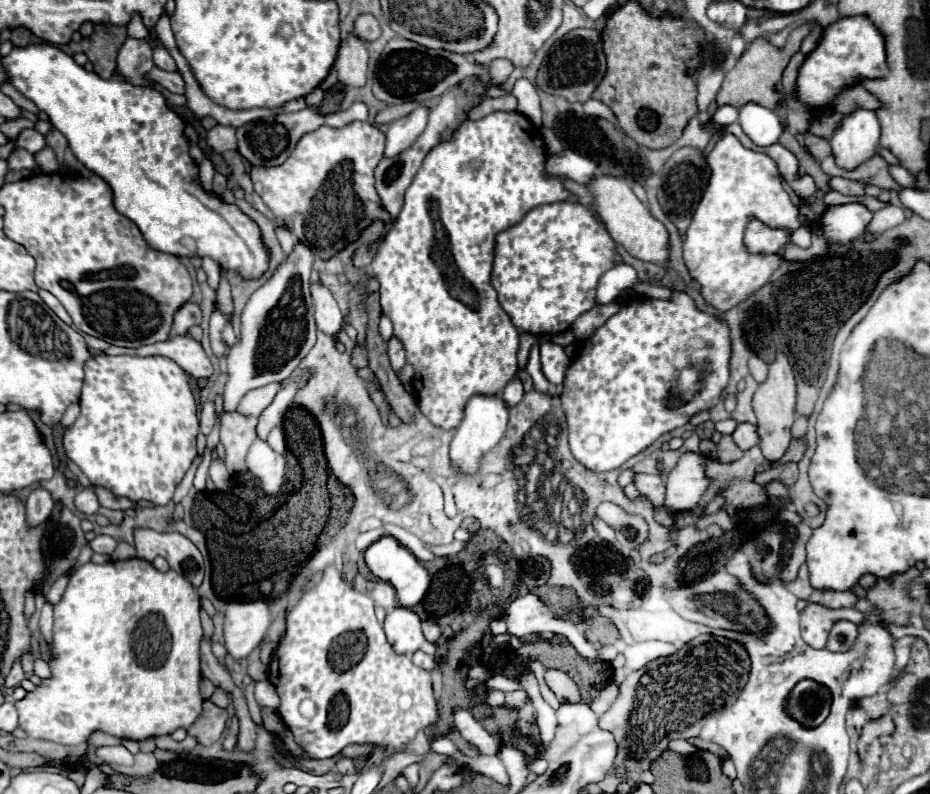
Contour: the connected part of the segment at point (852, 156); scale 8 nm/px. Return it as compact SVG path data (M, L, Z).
M858 110L850 116L844 116L842 128L834 132L830 146L832 156L836 156L836 164L840 168L858 168L868 162L878 148L880 142L880 122L874 112Z

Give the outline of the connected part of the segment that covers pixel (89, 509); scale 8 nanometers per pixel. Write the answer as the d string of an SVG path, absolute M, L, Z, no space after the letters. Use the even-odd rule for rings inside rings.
M84 488L84 490L76 496L74 502L76 502L76 508L78 508L80 512L84 512L84 514L94 514L94 512L98 512L98 508L100 508L98 498L96 498L96 494L94 494L92 488Z

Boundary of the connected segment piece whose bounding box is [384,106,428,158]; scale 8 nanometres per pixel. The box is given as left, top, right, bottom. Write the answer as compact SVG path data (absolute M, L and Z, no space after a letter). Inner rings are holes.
M418 106L412 114L392 122L386 128L384 156L386 158L388 156L398 156L400 152L404 152L404 148L410 148L412 140L416 140L416 136L420 136L420 132L424 132L426 120L428 120L428 108Z

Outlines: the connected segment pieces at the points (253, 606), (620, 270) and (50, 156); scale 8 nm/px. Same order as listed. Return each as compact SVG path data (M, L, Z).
M270 600L230 602L224 614L226 650L234 658L246 658L264 638L270 626Z
M618 264L600 278L596 288L596 302L610 304L620 296L620 292L632 288L636 282L638 282L636 270L630 264Z
M46 146L44 150L40 150L36 154L36 162L40 166L40 172L44 172L44 174L50 174L50 172L58 172L60 170L60 164L56 160L56 152L50 146Z

